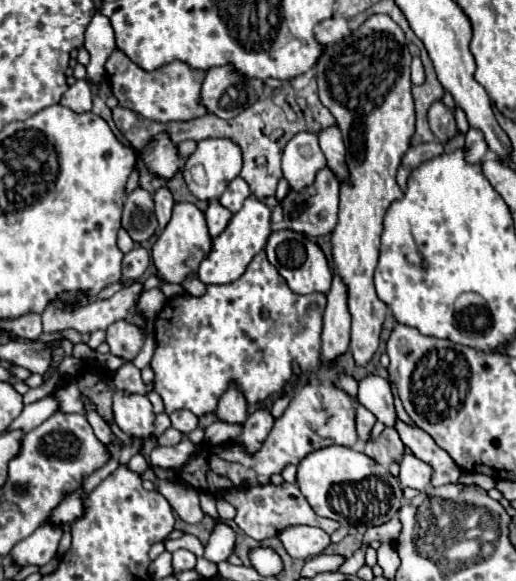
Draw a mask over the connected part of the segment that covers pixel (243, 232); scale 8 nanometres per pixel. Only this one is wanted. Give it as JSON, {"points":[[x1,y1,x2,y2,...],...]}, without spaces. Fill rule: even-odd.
{"points":[[249,197,243,203,241,211,233,215,227,229,217,239,213,239,211,255,203,259,199,267,199,281,203,285,225,285,239,279,247,269,247,265,251,263,251,259,265,247,269,235,271,235,271,221,267,205,255,197]]}

